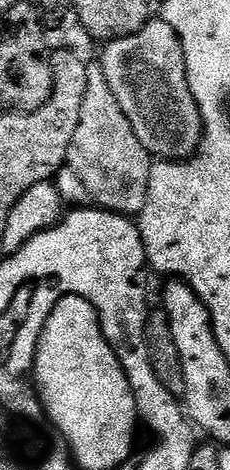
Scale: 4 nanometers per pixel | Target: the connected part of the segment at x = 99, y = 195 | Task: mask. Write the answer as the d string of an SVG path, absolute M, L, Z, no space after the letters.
M88 66L88 89L84 89L84 105L80 105L80 125L76 137L72 137L66 161L99 208L127 217L136 217L144 209L152 178L152 156L136 137L128 117L124 117L124 109L120 109L120 101L116 101L116 93L112 93L101 66Z

